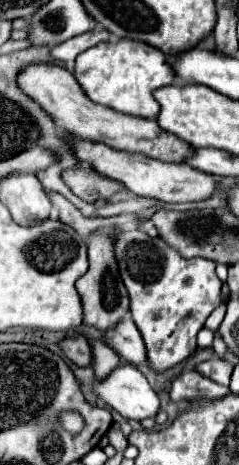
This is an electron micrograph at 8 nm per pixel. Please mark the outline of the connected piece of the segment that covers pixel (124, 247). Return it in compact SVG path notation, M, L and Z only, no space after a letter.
M142 229L118 231L114 257L122 281L130 295L130 313L148 349L148 365L166 371L188 359L196 351L196 335L206 317L220 305L222 281L214 273L210 259L184 259L164 239L150 237Z

